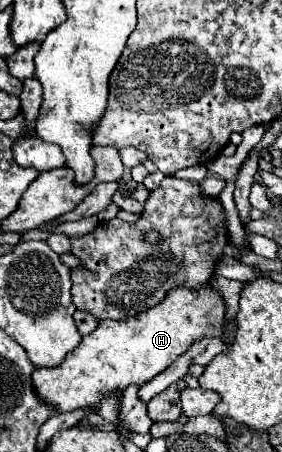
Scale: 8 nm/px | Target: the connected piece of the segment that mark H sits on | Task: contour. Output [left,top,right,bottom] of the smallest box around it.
[32,283,224,413]

